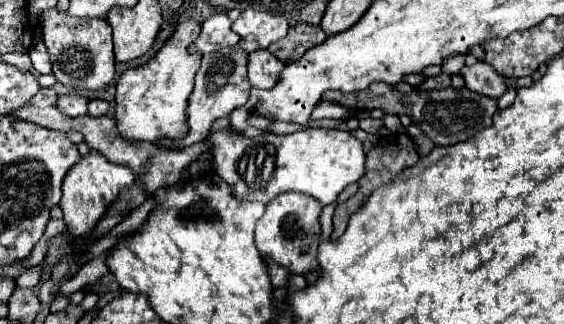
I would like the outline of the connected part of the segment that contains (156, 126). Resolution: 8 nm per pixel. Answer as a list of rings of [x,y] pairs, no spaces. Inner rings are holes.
[[[185,21],[161,47],[161,51],[145,65],[125,71],[117,81],[115,111],[111,113],[117,131],[129,141],[159,143],[161,139],[179,141],[187,135],[187,103],[193,91],[193,79],[199,71],[199,53],[189,53],[191,39],[197,39],[199,25]]]

